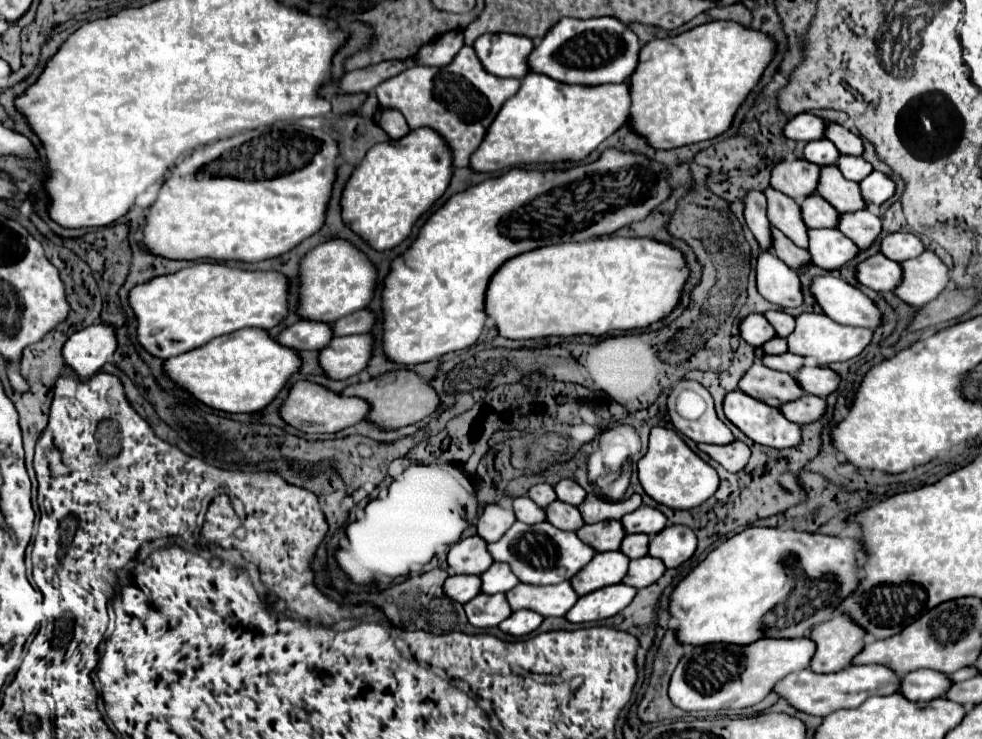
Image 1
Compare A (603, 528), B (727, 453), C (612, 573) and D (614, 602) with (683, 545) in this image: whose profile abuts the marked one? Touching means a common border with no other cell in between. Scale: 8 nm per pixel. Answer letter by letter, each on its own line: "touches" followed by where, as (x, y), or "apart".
A: apart
B: apart
C: apart
D: apart

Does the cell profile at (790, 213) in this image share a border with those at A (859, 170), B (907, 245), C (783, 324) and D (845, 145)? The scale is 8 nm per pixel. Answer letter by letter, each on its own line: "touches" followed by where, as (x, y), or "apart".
A: apart
B: apart
C: apart
D: apart

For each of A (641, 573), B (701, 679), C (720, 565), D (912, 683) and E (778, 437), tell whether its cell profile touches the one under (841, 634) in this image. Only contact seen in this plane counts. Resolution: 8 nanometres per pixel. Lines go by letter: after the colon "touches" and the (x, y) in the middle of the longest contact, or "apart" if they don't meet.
A: apart
B: touches (814, 649)
C: touches (817, 625)
D: apart
E: apart

